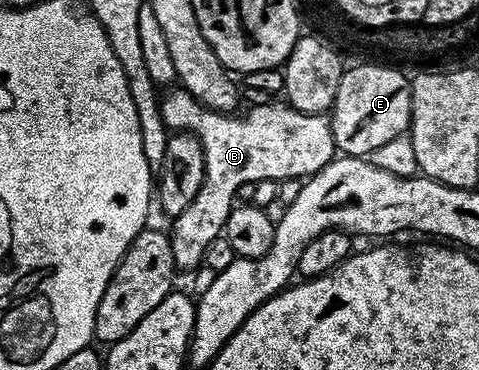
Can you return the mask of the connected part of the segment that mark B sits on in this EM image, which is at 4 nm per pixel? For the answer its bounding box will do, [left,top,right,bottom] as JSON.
[160,89,335,271]

